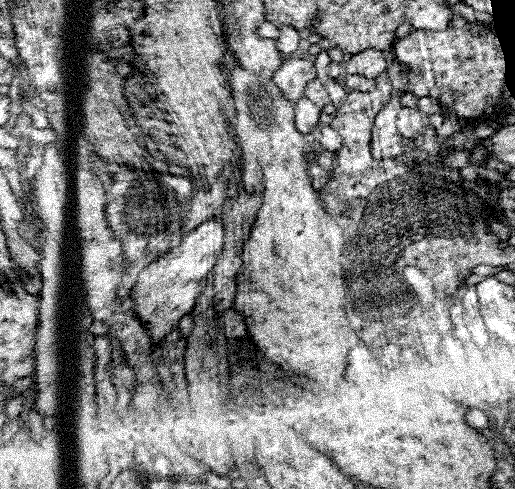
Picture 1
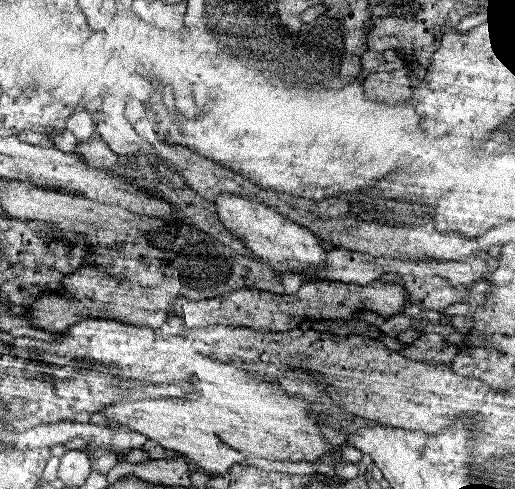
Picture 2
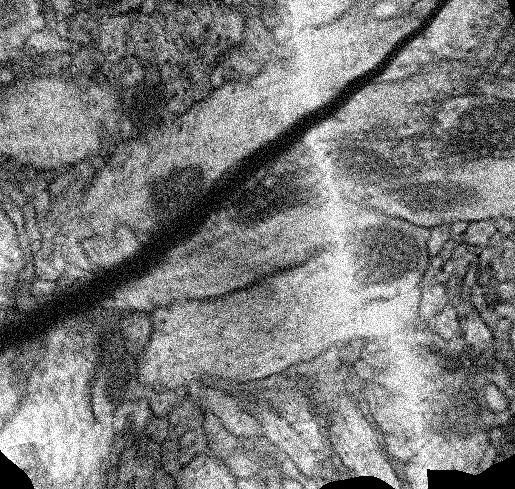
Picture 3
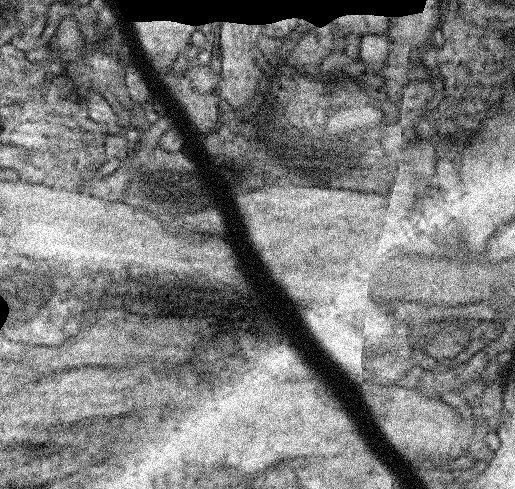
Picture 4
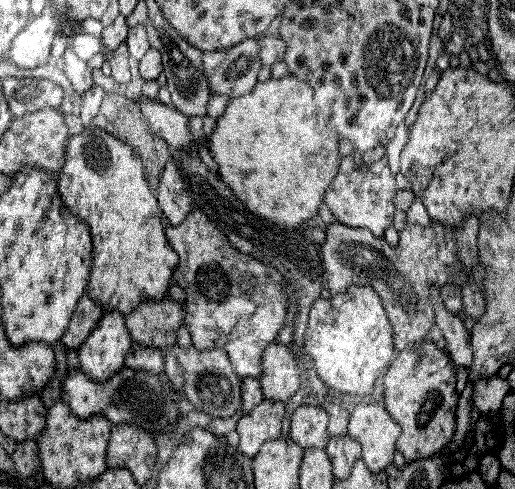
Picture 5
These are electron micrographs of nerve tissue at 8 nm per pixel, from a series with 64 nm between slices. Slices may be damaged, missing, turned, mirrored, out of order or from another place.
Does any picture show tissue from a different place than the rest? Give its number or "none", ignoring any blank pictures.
5

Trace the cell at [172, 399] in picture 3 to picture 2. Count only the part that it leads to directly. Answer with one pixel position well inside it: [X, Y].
[387, 87]

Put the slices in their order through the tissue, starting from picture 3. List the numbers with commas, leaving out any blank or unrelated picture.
3, 4, 1, 2

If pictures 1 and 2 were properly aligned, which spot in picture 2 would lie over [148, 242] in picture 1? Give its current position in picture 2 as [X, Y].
[233, 273]

